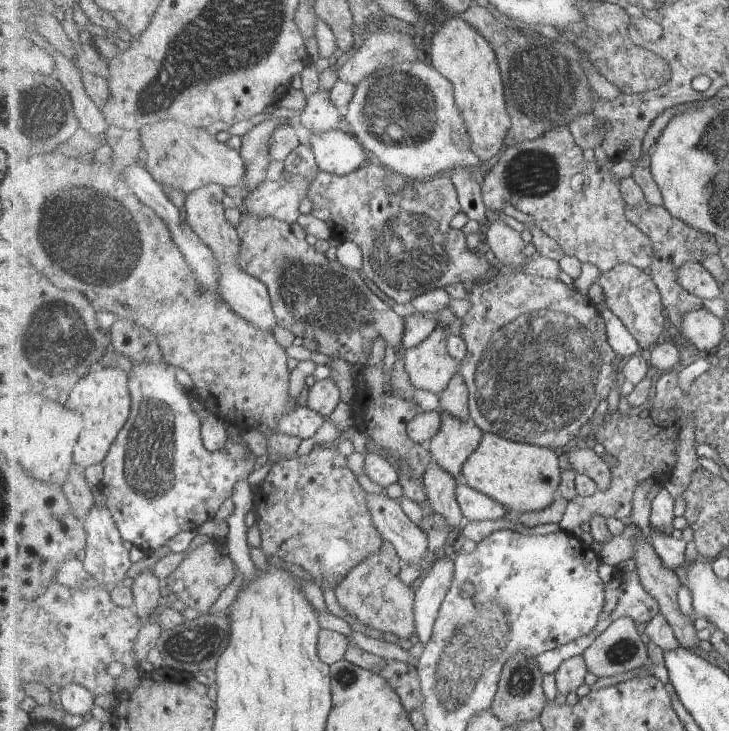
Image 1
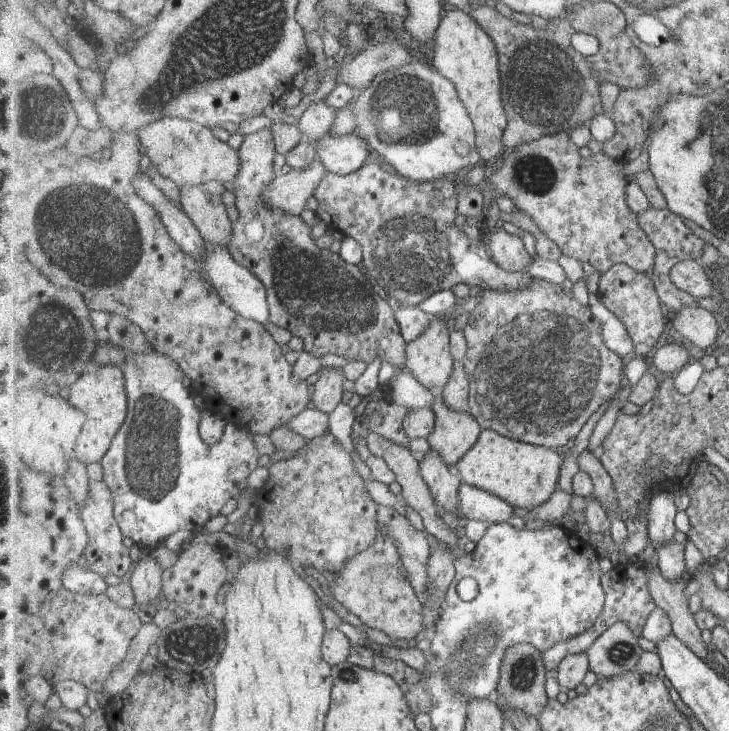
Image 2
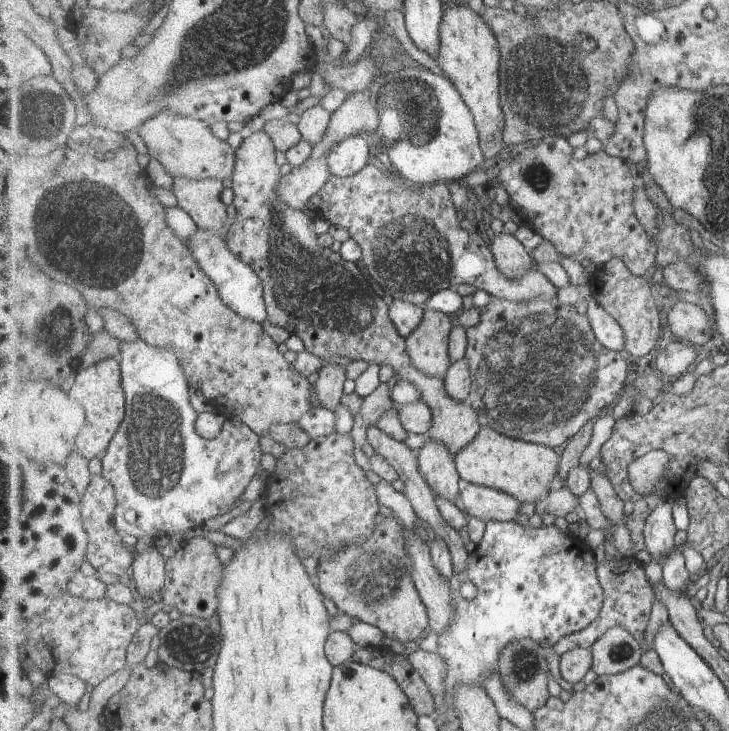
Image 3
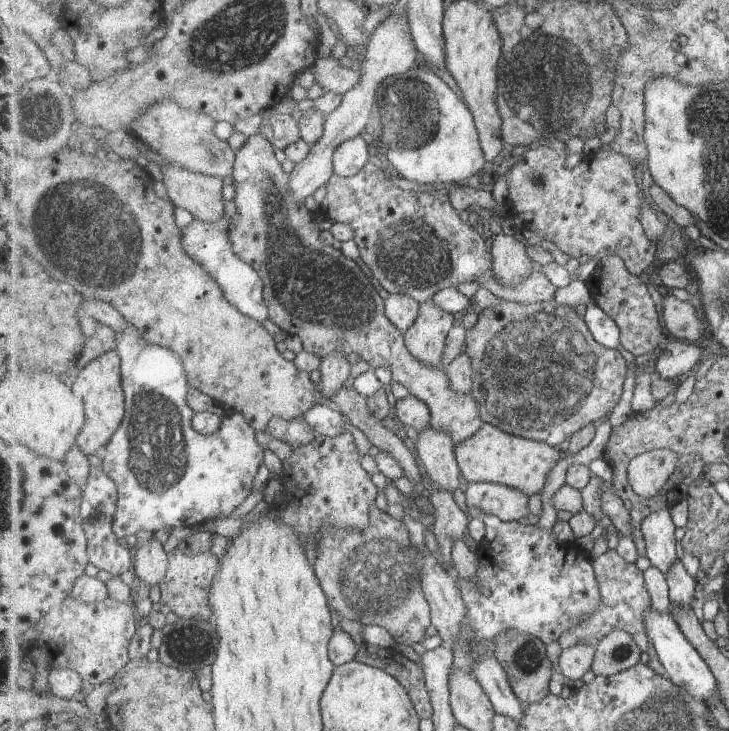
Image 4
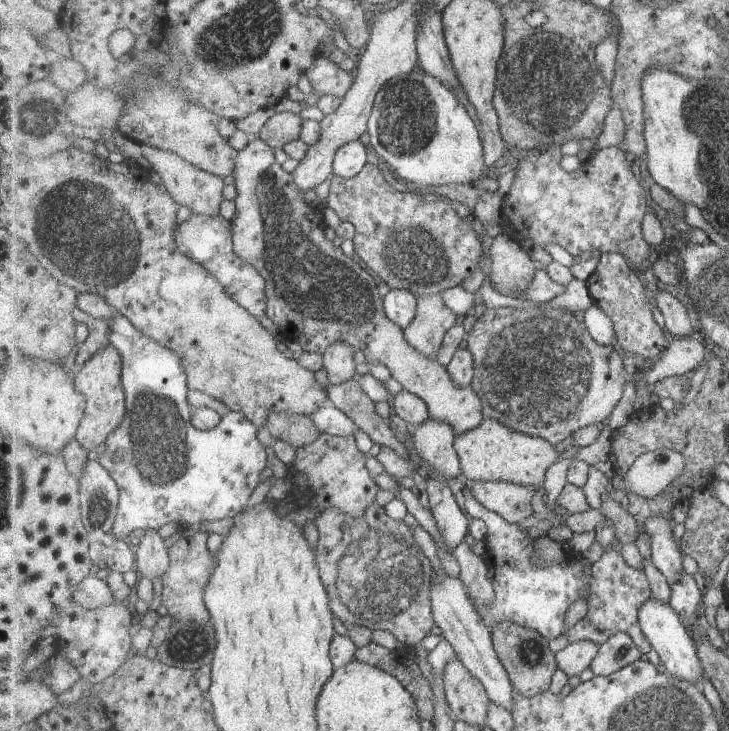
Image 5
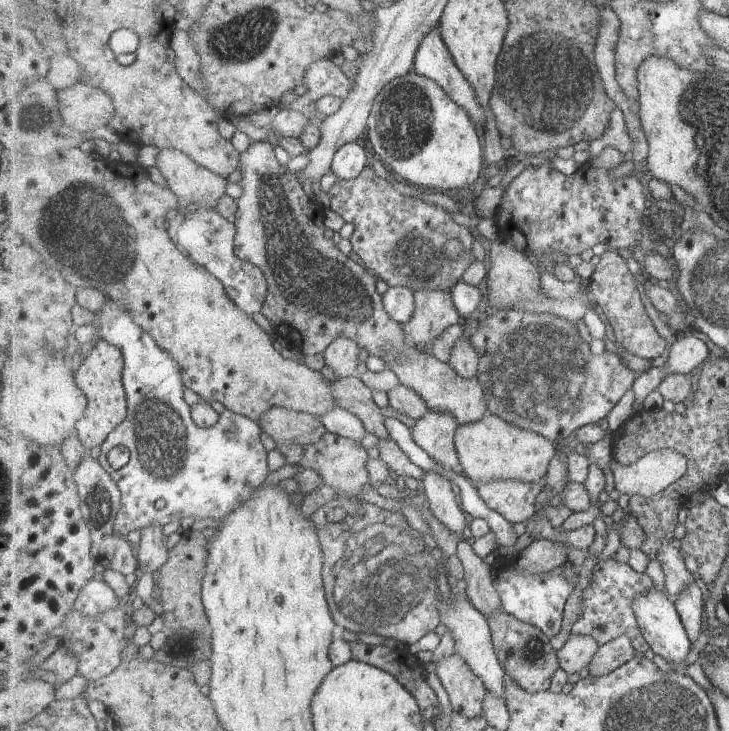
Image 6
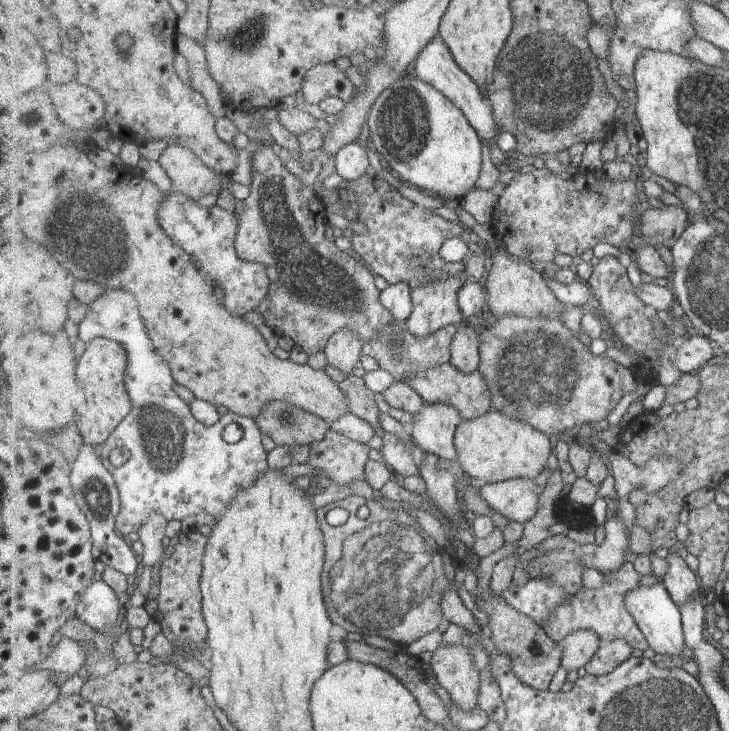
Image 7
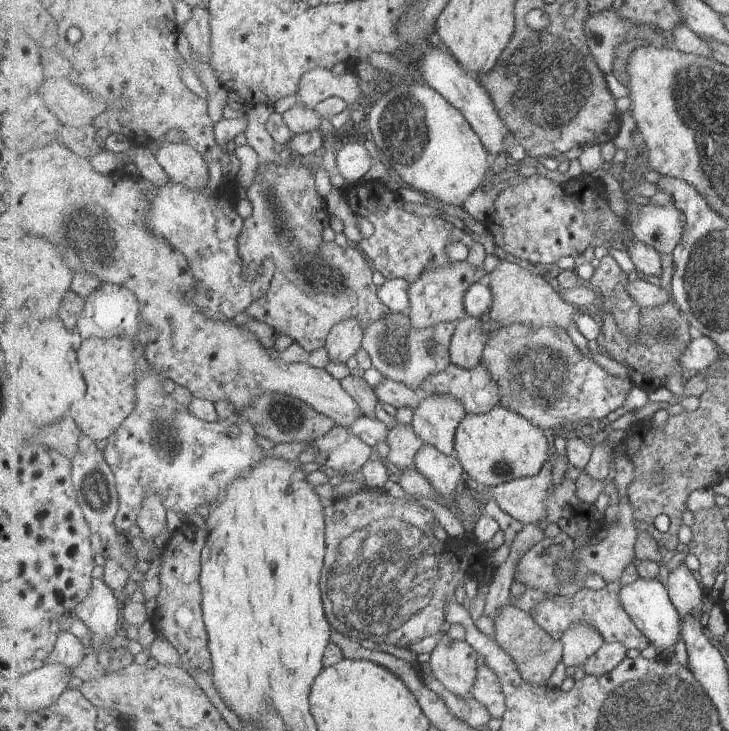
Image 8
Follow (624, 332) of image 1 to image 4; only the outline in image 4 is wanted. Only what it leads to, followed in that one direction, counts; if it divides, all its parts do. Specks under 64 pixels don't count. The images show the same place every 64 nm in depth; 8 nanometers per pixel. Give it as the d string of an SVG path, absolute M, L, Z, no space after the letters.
M592 301L587 306L584 318L599 344L609 349L616 349L619 344L622 344L617 322L597 302Z

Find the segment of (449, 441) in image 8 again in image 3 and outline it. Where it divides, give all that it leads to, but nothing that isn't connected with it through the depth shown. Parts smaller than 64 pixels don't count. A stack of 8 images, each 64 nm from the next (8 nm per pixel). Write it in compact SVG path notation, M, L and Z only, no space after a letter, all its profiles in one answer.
M426 437L426 442L417 451L421 475L437 496L453 500L459 493L459 475L455 456L450 454L445 444Z

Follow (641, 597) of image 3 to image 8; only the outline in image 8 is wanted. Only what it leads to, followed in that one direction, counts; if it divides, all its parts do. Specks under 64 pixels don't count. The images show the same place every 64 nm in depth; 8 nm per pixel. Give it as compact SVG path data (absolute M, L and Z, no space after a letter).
M631 564L627 566L625 574L621 580L617 582L606 583L606 585L598 591L592 590L588 587L583 588L575 598L572 598L571 610L573 617L580 623L593 624L597 630L601 630L603 638L607 643L621 642L625 648L635 650L645 650L651 643L649 638L645 636L644 632L633 622L628 612L625 612L625 608L621 606L621 600L619 600L619 592L625 584L633 584L635 580L642 578L637 572L637 568Z

